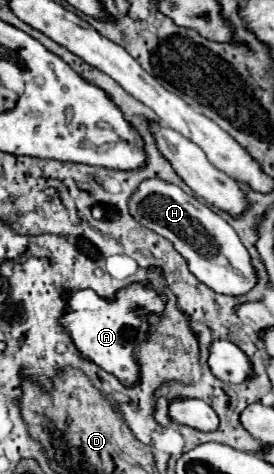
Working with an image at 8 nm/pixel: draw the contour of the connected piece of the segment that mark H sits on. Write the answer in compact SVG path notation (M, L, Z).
M156 179L144 181L130 199L130 213L144 227L172 241L188 261L188 267L198 277L198 281L202 281L216 293L242 297L256 287L256 269L252 267L250 253L238 239L236 231L208 205L184 193L180 187Z

